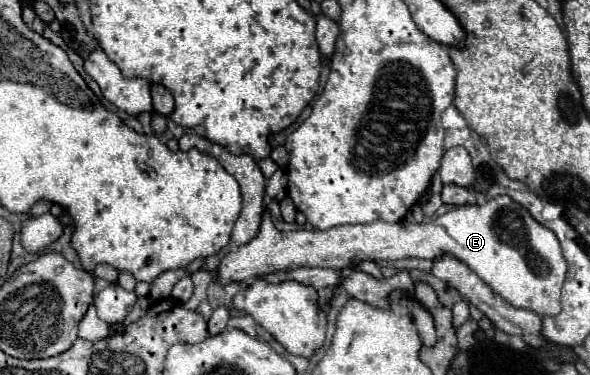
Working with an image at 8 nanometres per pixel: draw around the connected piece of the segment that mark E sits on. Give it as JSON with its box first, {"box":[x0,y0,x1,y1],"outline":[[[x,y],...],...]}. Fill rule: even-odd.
{"box":[214,195,566,317],"outline":[[[498,195],[484,205],[454,207],[426,223],[374,221],[368,225],[340,225],[326,231],[300,229],[284,233],[278,231],[272,225],[270,215],[264,213],[260,233],[250,243],[226,253],[220,259],[214,271],[214,281],[220,285],[246,283],[260,275],[298,267],[344,269],[350,263],[364,259],[394,261],[418,257],[436,261],[444,255],[452,255],[466,263],[512,307],[528,309],[542,317],[560,313],[560,289],[566,277],[566,261],[558,237],[508,195]]]}

